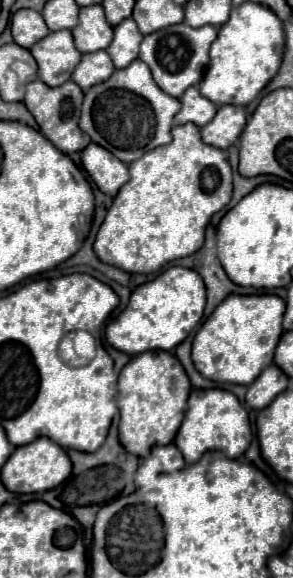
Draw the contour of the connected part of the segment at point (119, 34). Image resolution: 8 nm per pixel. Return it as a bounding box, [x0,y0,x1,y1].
[106,18,142,68]

